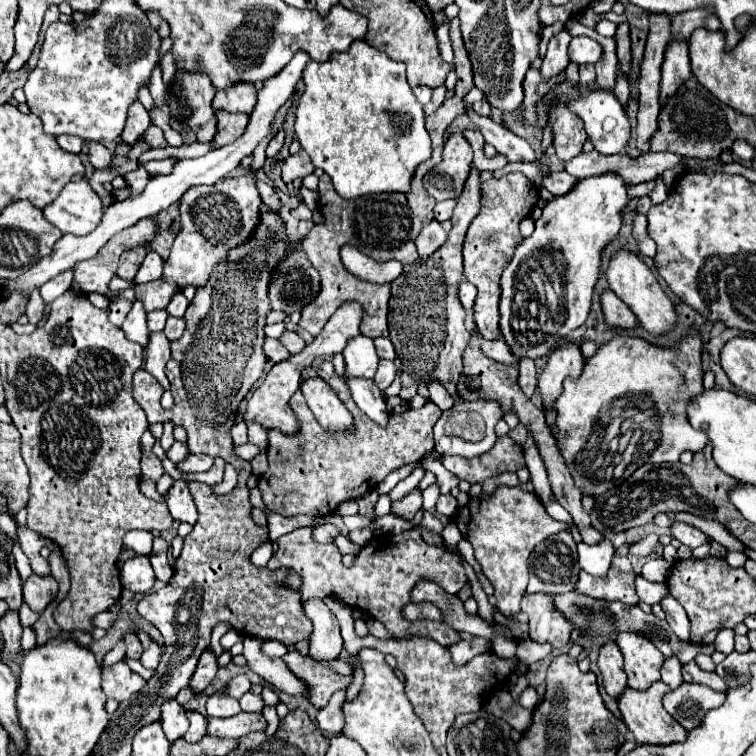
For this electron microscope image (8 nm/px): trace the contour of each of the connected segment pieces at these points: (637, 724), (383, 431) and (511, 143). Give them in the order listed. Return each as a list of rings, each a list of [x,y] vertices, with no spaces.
[[[655,681],[647,691],[635,691],[627,687],[623,695],[619,697],[619,711],[623,715],[623,721],[627,723],[629,731],[633,733],[637,743],[655,743],[655,745],[667,745],[667,743],[679,743],[687,737],[687,731],[665,711],[661,699],[669,691],[667,683]]]
[[[319,363],[317,375],[333,387],[337,397],[351,411],[355,419],[355,431],[351,431],[351,435],[331,435],[331,431],[323,431],[323,427],[315,423],[315,415],[311,415],[303,395],[293,395],[291,407],[301,419],[301,431],[295,437],[287,437],[281,435],[281,431],[271,429],[267,447],[269,471],[265,471],[257,483],[267,509],[283,517],[299,513],[313,517],[329,515],[339,507],[339,503],[363,497],[369,489],[375,489],[389,473],[403,465],[417,463],[423,455],[433,451],[433,425],[441,415],[435,403],[427,403],[421,409],[407,409],[399,415],[389,415],[387,427],[379,427],[375,421],[367,419],[367,415],[363,415],[363,411],[353,403],[345,377],[335,373],[333,363]]]
[[[471,105],[467,107],[467,113],[471,115],[471,119],[475,121],[475,125],[477,125],[479,131],[483,133],[485,141],[491,143],[491,145],[497,149],[497,153],[503,155],[509,163],[517,163],[517,161],[535,163],[535,161],[537,161],[533,147],[531,147],[525,139],[521,139],[521,137],[513,135],[511,131],[503,129],[501,125],[493,123],[489,117],[479,117],[479,115],[475,115],[473,109],[471,109]]]

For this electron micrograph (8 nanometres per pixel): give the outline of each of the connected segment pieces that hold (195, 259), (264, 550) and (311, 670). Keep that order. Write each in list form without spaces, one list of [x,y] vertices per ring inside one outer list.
[[[253,175],[235,177],[233,183],[223,179],[217,185],[199,185],[189,189],[179,201],[181,229],[173,241],[171,255],[165,261],[163,277],[155,283],[143,283],[135,287],[137,299],[147,311],[165,309],[171,295],[181,291],[185,285],[201,287],[207,283],[213,265],[227,255],[229,249],[241,245],[253,233],[261,211],[261,197],[253,183]]]
[[[265,542],[259,546],[251,555],[251,562],[257,567],[266,567],[273,554],[272,542]]]
[[[299,651],[283,655],[283,661],[293,671],[295,677],[307,683],[307,699],[317,709],[323,709],[337,689],[345,689],[351,685],[351,677],[339,677],[325,665],[315,663],[315,659],[311,659],[309,655],[301,655]]]

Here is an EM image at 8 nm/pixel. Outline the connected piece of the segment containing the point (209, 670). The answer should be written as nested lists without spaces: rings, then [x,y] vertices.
[[[205,649],[199,659],[199,665],[191,677],[191,687],[195,689],[195,693],[201,693],[211,683],[211,679],[217,675],[217,671],[219,671],[217,655],[213,651]]]

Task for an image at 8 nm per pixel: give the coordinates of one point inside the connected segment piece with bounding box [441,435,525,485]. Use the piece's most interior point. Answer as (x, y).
(506, 455)

